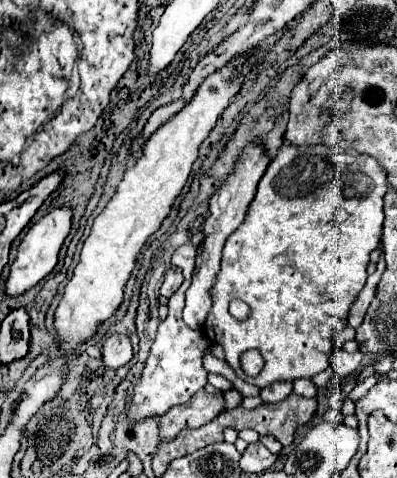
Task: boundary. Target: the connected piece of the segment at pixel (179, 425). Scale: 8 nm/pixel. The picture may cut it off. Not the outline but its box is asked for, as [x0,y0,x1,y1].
[159,389,223,441]

